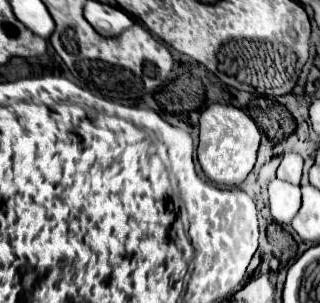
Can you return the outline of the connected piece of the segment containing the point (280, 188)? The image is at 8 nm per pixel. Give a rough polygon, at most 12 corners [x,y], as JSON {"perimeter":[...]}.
{"perimeter":[[269,185],[269,207],[277,223],[289,225],[301,207],[297,185]]}

